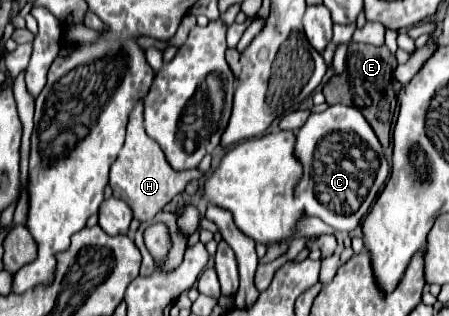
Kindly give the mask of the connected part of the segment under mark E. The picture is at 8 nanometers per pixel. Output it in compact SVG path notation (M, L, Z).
M350 43L344 71L340 75L332 75L322 89L328 105L336 105L340 99L342 103L348 103L360 109L360 113L372 125L374 133L378 135L384 147L390 145L392 117L396 111L398 91L402 89L402 85L392 77L394 69L396 69L396 55L386 45L376 47L376 45L366 45L366 43Z

